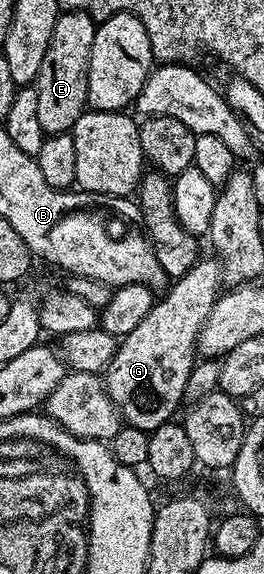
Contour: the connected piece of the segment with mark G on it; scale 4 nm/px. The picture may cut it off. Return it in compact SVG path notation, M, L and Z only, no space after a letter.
M212 256L201 257L200 261L194 264L194 268L186 272L186 276L175 279L163 291L164 299L161 302L160 299L153 301L152 310L146 316L146 320L142 320L142 324L138 324L134 332L119 339L110 364L102 371L102 381L110 400L114 400L114 404L120 410L121 419L127 425L151 432L154 428L173 421L175 414L172 413L176 409L177 411L181 409L180 401L185 401L186 384L190 380L190 372L198 358L196 341L200 335L200 329L206 316L210 316L214 308L221 286L219 261Z

